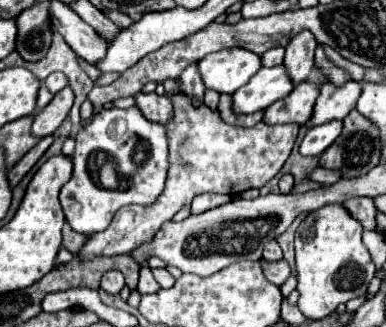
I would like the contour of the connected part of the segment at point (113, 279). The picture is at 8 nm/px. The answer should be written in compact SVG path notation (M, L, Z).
M118 270L106 272L106 274L102 276L100 288L102 288L104 292L108 292L108 294L120 294L120 290L124 288L124 276L122 276L122 272L118 272Z

